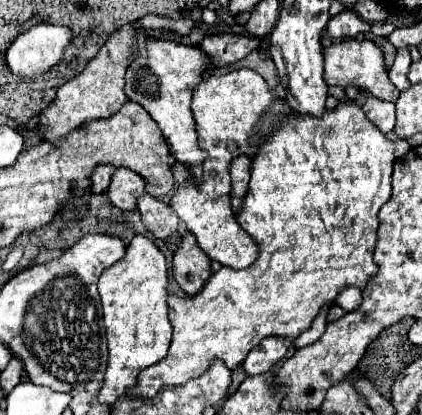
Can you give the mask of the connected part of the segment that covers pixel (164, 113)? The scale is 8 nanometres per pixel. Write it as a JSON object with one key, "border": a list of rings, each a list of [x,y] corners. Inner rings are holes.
{"border":[[[151,39],[147,45],[147,57],[137,57],[125,77],[125,93],[131,101],[139,103],[151,119],[161,127],[167,147],[175,161],[183,163],[195,181],[201,181],[201,161],[207,157],[203,149],[197,145],[197,131],[195,131],[195,119],[191,113],[191,95],[195,85],[201,83],[203,73],[209,69],[211,61],[209,57],[195,45],[183,45],[177,41],[163,41],[163,39]]]}

